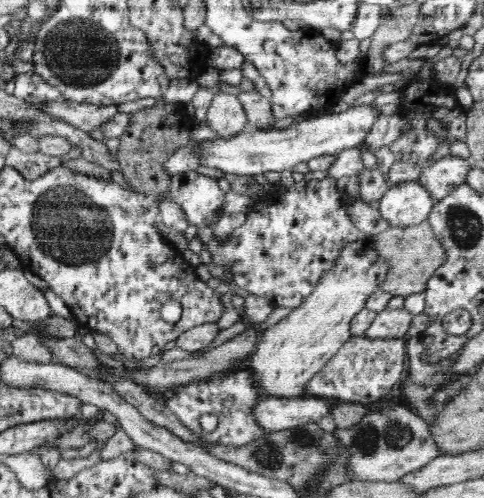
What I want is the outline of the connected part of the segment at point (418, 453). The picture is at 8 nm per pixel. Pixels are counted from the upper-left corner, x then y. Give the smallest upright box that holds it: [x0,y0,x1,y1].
[334,406,441,481]

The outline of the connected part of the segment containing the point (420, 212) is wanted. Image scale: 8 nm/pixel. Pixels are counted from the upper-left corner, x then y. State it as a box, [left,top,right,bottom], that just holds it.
[376,180,435,228]

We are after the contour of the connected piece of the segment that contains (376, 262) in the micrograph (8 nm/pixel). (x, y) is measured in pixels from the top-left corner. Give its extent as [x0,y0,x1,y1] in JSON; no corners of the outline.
[249,238,390,398]

